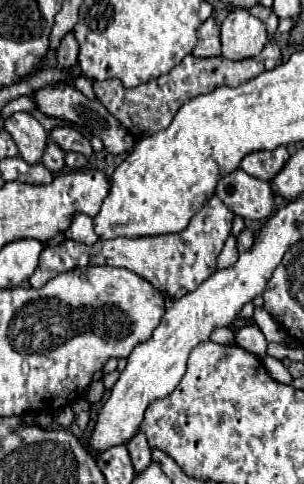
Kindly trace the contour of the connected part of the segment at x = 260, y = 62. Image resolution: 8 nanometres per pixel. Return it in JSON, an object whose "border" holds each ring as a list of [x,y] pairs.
{"border":[[[266,42],[264,50],[254,56],[254,58],[246,58],[246,60],[228,60],[224,56],[214,56],[214,58],[194,58],[192,54],[188,54],[178,66],[174,66],[168,74],[154,78],[142,86],[136,88],[124,88],[122,82],[118,78],[114,80],[102,80],[102,82],[94,82],[94,94],[96,98],[106,106],[106,110],[116,116],[126,130],[140,138],[146,138],[158,130],[164,130],[174,114],[178,112],[178,106],[186,104],[190,98],[196,98],[200,94],[210,94],[220,86],[238,86],[242,82],[248,82],[250,78],[256,78],[258,74],[262,74],[264,70],[272,70],[274,66],[282,64],[282,50],[276,42]]]}

